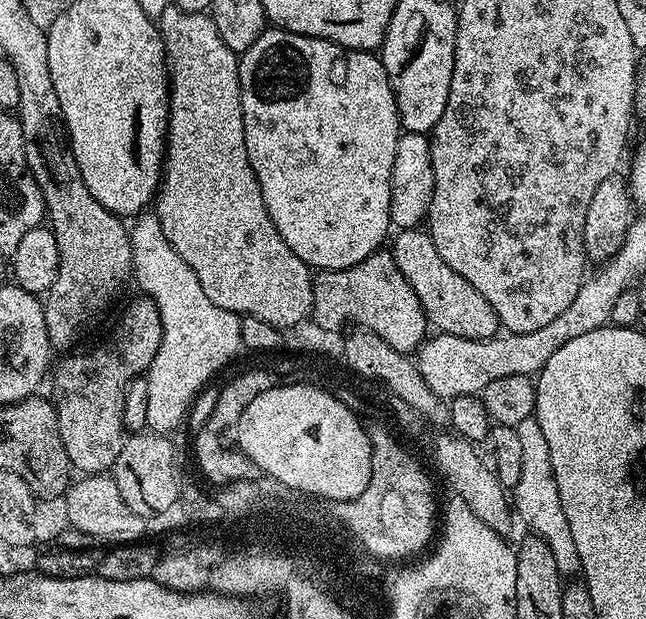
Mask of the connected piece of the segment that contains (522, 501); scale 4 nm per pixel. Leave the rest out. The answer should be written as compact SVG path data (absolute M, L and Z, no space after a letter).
M535 415L526 418L516 428L522 446L522 475L514 489L514 512L529 524L531 535L540 536L546 546L554 553L554 562L558 562L561 577L572 578L581 571L578 558L578 546L570 535L570 522L562 511L562 498L558 498L558 482L554 482L554 466L550 466L550 446L546 446L546 437L542 435L542 426L538 426Z

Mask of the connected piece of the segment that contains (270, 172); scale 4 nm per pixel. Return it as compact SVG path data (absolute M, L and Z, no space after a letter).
M275 26L269 27L260 33L260 37L253 42L248 49L239 57L240 61L240 97L242 98L242 114L244 115L244 133L246 134L246 154L250 158L250 166L254 170L254 174L258 178L258 186L262 190L262 198L266 202L266 210L270 214L270 218L274 222L274 226L278 230L278 234L282 234L282 238L286 242L286 246L290 246L290 250L294 250L294 254L298 254L298 258L302 258L302 262L307 264L313 270L323 270L333 272L334 270L342 270L354 266L358 262L362 262L370 254L381 251L384 239L387 241L388 228L392 224L390 218L390 170L394 166L394 146L398 146L398 138L402 131L400 126L400 115L398 114L398 106L394 98L394 90L390 86L390 78L384 69L384 63L380 60L379 55L372 50L361 50L358 48L343 48L341 44L336 44L333 40L319 40L313 36L303 36L302 34L294 34L293 32L285 32L284 29Z

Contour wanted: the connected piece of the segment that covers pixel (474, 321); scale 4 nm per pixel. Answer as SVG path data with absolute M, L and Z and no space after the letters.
M406 228L397 231L395 236L390 244L394 262L398 262L398 270L402 270L414 294L418 294L424 316L437 333L467 340L488 340L497 335L498 321L490 302L486 302L486 298L482 298L482 294L478 294L478 290L474 290L458 270L450 270L450 266L442 262L442 254L438 254L427 230Z

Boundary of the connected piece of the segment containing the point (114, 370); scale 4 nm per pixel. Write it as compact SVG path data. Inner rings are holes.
M139 298L120 316L120 321L116 324L116 329L112 332L112 337L105 344L100 344L97 348L89 350L85 356L68 356L60 365L57 363L54 368L54 376L56 372L56 396L54 395L54 403L56 406L56 417L58 418L58 430L62 434L62 446L66 446L66 454L68 455L69 465L73 469L76 468L80 474L104 474L107 473L114 465L120 453L120 446L126 436L124 427L124 403L126 402L126 390L130 386L130 382L134 382L134 378L144 376L148 371L150 362L154 362L154 354L158 354L158 346L162 342L162 318L160 311L156 309L156 303L151 298Z

